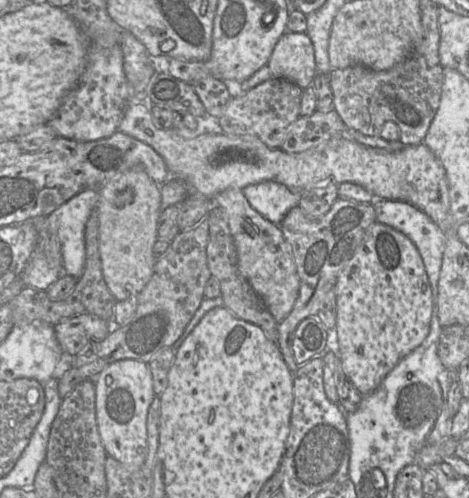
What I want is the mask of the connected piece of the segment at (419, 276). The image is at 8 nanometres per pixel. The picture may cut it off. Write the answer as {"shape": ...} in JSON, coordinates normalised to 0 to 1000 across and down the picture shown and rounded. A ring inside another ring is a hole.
{"shape":[[[808,446],[793,450],[753,516],[723,548],[716,572],[721,713],[729,737],[774,795],[793,789],[849,727],[910,677],[921,637],[921,580],[902,522],[859,468]]]}

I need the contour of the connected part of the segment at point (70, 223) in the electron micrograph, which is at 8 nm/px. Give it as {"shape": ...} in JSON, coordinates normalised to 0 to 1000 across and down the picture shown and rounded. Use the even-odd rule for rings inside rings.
{"shape":[[[181,380],[134,408],[111,428],[87,440],[68,440],[75,444],[83,468],[83,486],[100,474],[100,462],[122,468],[130,490],[130,510],[134,520],[134,550],[168,560],[181,534],[181,456],[183,448],[203,422],[209,382]]]}

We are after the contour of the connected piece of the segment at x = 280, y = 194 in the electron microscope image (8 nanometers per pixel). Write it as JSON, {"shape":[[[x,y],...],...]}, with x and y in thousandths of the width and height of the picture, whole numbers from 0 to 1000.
{"shape":[[[584,363],[529,371],[516,384],[539,420],[593,454],[610,430],[638,412],[642,396],[642,386],[623,386]]]}

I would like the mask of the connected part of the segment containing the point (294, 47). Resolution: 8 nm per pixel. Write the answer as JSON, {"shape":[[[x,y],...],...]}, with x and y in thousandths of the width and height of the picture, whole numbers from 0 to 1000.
{"shape":[[[610,62],[584,94],[571,133],[582,157],[616,161],[644,179],[663,173],[676,139],[655,66]]]}

